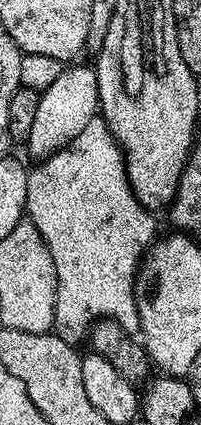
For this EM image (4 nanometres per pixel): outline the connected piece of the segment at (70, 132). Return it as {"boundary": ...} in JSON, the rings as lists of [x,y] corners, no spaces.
{"boundary":[[[74,63],[65,66],[54,82],[40,94],[37,113],[26,140],[33,160],[48,158],[54,152],[73,140],[86,129],[92,119],[97,118],[99,99],[97,97],[97,75],[93,66]]]}

